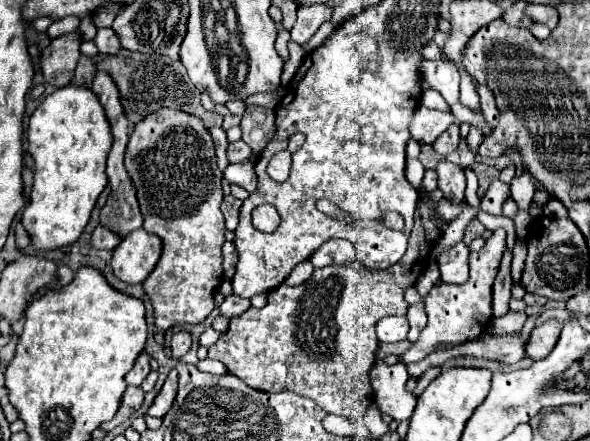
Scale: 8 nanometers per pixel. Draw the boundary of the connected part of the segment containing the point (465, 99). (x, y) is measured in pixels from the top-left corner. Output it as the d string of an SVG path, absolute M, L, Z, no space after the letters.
M442 54L442 60L450 62L452 66L456 66L456 70L460 72L460 102L470 106L472 110L480 110L480 98L476 94L476 88L472 86L472 76L466 72L466 68L462 64L458 64L458 62L448 60L444 54Z

